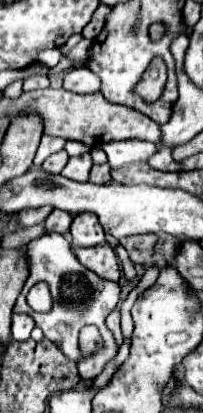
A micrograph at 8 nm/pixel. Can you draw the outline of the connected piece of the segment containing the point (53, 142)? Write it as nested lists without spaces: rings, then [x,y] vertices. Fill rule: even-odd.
[[[43,135],[41,137],[41,143],[37,147],[37,155],[35,155],[35,165],[41,165],[49,155],[61,151],[65,145],[65,139],[59,139],[59,137],[51,137],[51,135]]]

